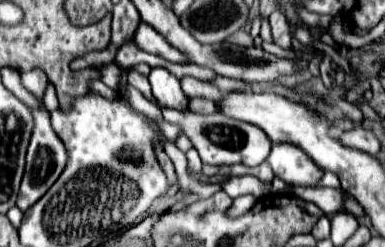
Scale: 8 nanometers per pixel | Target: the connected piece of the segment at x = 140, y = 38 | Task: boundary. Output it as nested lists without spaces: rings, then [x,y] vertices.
[[[140,23],[138,29],[136,29],[136,35],[134,35],[134,43],[148,51],[148,53],[154,53],[154,55],[160,55],[172,63],[188,63],[190,59],[182,53],[182,51],[176,51],[156,29],[148,27],[148,23]]]

